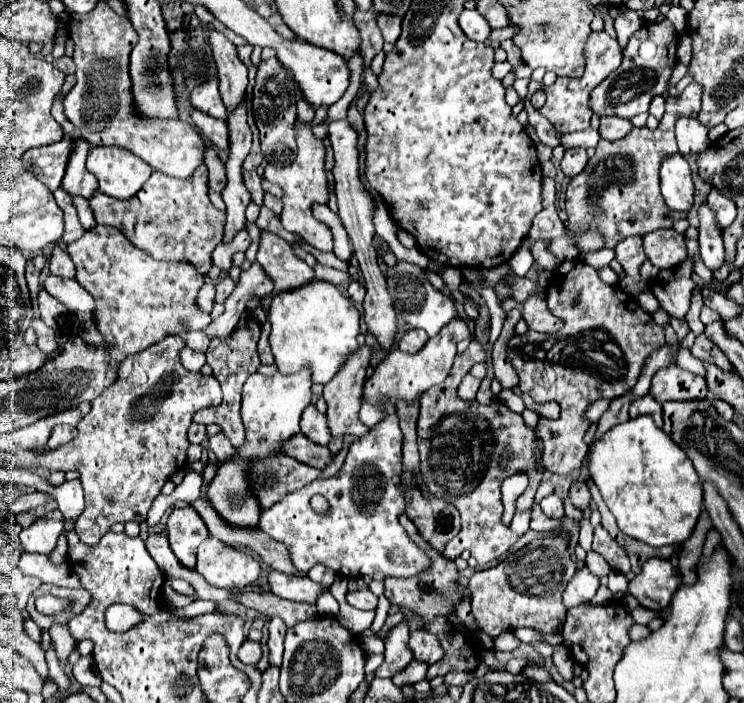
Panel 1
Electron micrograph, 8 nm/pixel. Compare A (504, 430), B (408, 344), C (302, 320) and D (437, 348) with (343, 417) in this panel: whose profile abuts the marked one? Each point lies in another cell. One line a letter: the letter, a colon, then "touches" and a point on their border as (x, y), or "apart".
A: apart
B: apart
C: touches (343, 364)
D: touches (362, 389)

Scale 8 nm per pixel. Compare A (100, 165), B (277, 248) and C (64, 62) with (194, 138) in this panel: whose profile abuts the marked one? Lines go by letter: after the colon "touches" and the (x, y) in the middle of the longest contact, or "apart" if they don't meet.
A: touches (127, 151)
B: apart
C: touches (74, 64)

